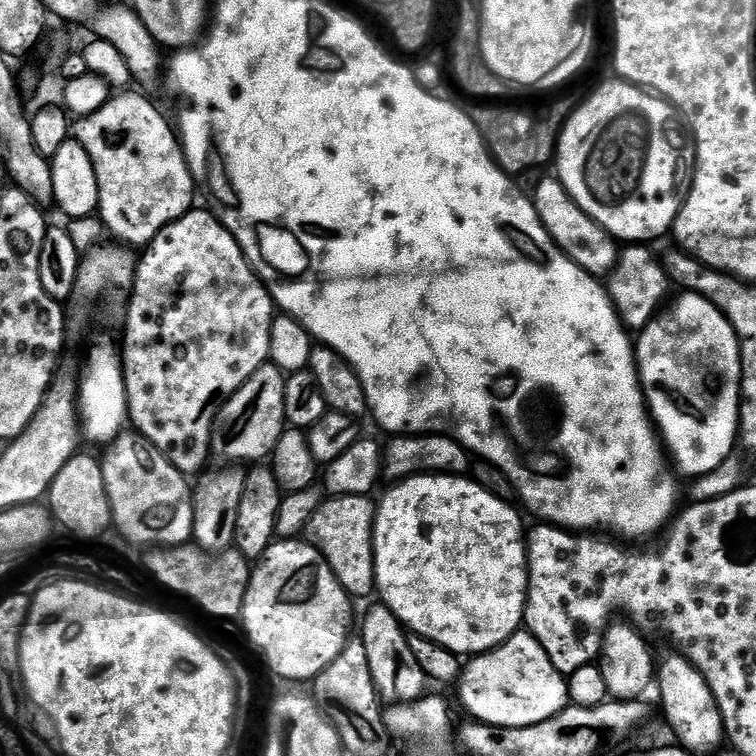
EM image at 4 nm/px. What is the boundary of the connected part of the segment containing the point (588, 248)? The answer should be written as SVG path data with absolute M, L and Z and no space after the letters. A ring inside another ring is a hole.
M558 178L544 180L537 186L534 191L534 203L536 213L540 215L540 220L546 226L546 230L552 236L552 241L557 244L568 257L572 259L580 268L585 270L594 277L604 278L612 271L616 264L618 255L617 241L601 226L578 202L573 198L564 184Z

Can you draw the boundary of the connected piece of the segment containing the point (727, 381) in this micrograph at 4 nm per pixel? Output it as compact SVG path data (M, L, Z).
M689 291L680 295L684 296L677 298L673 308L665 307L639 333L640 341L637 339L634 344L636 371L640 373L646 407L662 437L663 447L674 461L675 471L681 477L699 478L723 469L732 447L735 449L738 444L742 399L740 339L727 318L705 296Z

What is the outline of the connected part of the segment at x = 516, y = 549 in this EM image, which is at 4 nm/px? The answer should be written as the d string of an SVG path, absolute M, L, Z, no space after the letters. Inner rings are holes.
M425 474L409 476L391 485L393 488L378 500L376 510L376 532L374 533L374 554L376 555L376 592L379 599L400 619L408 632L417 632L461 657L489 652L497 648L517 632L524 623L524 603L528 601L528 549L526 547L526 527L520 521L513 505L500 500L492 492L487 492L475 479L447 474Z

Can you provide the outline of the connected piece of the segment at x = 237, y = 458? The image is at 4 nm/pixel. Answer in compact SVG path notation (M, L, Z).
M263 364L254 375L226 401L226 412L232 415L232 436L224 440L220 448L221 465L244 466L255 465L269 459L278 442L278 438L286 431L286 386L285 373L275 364Z

